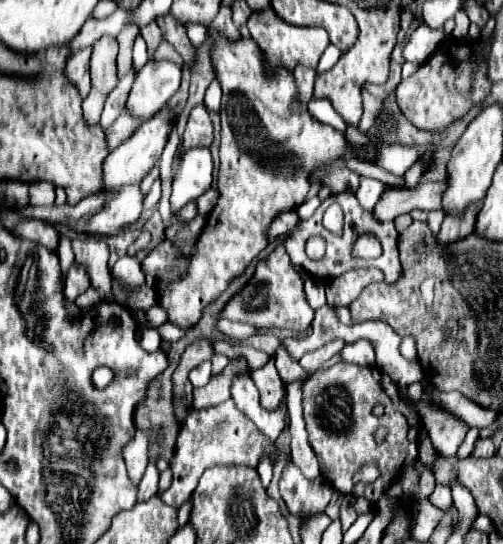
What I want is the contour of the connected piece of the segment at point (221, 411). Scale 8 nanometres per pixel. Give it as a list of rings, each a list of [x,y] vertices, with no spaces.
[[[226,400],[224,404],[192,410],[186,418],[182,430],[176,438],[174,456],[170,460],[173,480],[170,488],[164,492],[162,500],[174,508],[184,504],[192,490],[196,488],[202,472],[216,464],[246,464],[246,466],[258,466],[258,458],[268,452],[272,456],[272,442],[260,434],[256,426],[236,408],[234,400]]]

